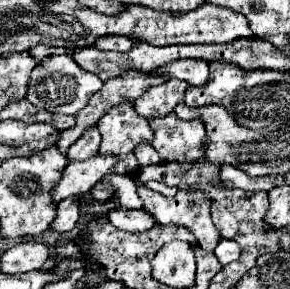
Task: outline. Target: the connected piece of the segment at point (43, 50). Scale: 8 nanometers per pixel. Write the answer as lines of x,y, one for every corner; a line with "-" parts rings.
35,45
35,47
31,47
29,51
31,51
31,55
33,55
37,61
41,61
43,57
57,55
57,49
55,49
55,47
51,47
51,45

